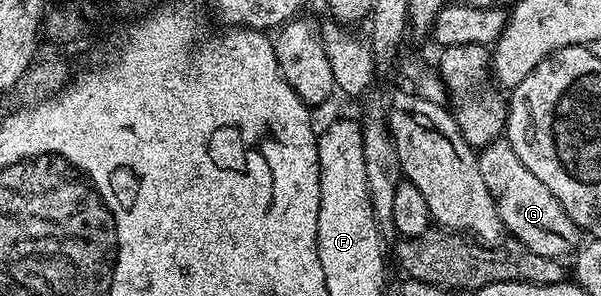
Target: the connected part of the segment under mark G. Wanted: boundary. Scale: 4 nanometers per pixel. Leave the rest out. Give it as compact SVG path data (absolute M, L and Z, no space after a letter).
M505 138L493 140L481 149L478 165L480 174L484 174L484 186L488 186L498 207L503 229L509 235L511 232L521 247L555 258L566 258L578 251L584 240L582 229L572 222L572 218L568 218L556 194L552 194L552 190L548 190L548 186L544 186L544 182L540 182L540 178L536 178L536 174L532 174L520 158L516 158Z

